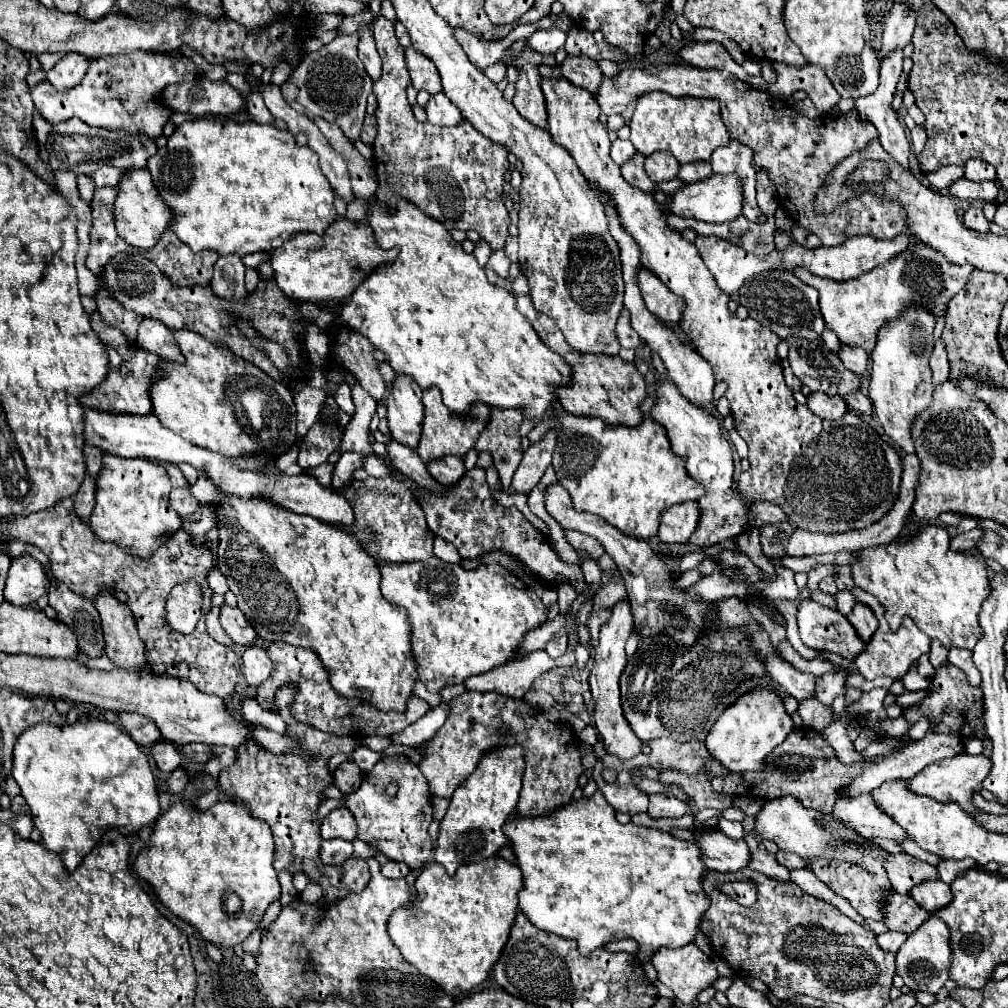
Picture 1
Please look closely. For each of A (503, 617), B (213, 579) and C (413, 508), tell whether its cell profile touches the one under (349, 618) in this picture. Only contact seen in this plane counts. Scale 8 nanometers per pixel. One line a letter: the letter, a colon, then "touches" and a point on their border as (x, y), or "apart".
A: touches (405, 617)
B: touches (223, 575)
C: touches (362, 547)

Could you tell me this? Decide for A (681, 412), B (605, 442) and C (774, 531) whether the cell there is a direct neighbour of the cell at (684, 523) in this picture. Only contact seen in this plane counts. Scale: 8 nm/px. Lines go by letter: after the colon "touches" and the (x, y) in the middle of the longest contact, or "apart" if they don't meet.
A: touches (698, 521)
B: touches (668, 507)
C: apart

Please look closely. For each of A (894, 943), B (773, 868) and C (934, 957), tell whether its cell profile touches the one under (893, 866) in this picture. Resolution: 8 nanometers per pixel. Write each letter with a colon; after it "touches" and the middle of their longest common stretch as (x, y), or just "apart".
A: apart
B: apart
C: apart

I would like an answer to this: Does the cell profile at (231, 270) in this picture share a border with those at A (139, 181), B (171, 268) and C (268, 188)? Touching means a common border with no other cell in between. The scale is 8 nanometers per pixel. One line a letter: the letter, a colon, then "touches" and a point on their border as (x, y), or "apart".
A: apart
B: touches (213, 270)
C: touches (231, 255)

